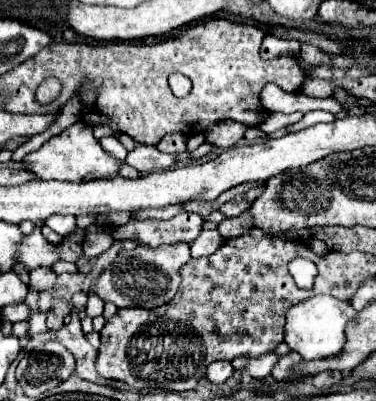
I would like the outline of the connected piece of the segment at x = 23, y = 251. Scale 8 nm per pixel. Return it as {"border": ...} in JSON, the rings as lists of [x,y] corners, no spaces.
{"border":[[[43,223],[35,224],[34,232],[30,236],[24,236],[20,244],[18,262],[24,262],[28,270],[34,270],[38,266],[52,266],[56,262],[76,262],[82,254],[82,230],[72,232],[70,236],[64,236],[60,244],[50,244],[42,235]]]}

